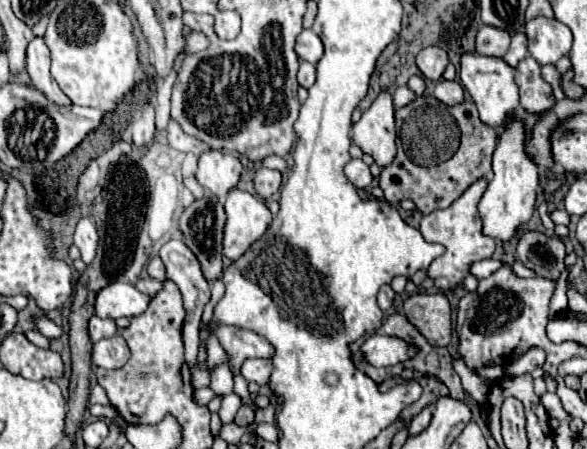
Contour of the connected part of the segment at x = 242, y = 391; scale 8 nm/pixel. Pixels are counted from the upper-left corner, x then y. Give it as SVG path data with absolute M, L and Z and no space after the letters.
M241 374L235 376L235 394L239 394L243 398L243 404L251 404L251 396L249 396L249 390L247 390L247 380Z

